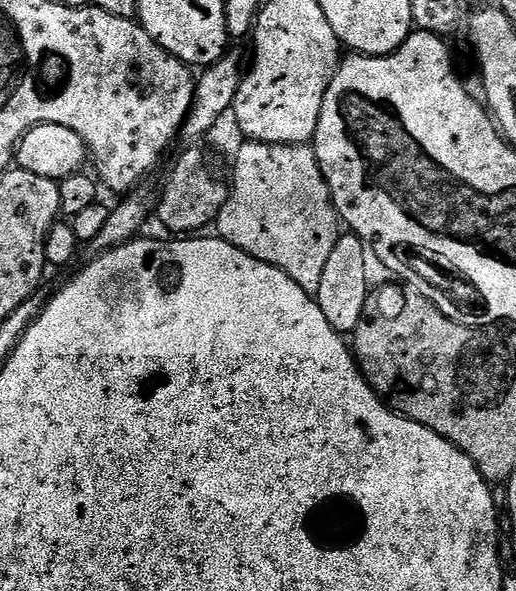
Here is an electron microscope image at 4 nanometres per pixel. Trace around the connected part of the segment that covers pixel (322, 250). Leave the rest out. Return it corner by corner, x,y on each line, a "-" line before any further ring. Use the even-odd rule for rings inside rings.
251,140
240,147
232,164
234,185
229,185
226,201
218,215
217,235
244,250
244,254
268,262
268,266
276,266
276,270
288,274
300,290
317,297
324,265
328,263
332,246
336,246
340,235
340,217
334,209
328,182
320,170
313,147
310,144
261,144
258,140

